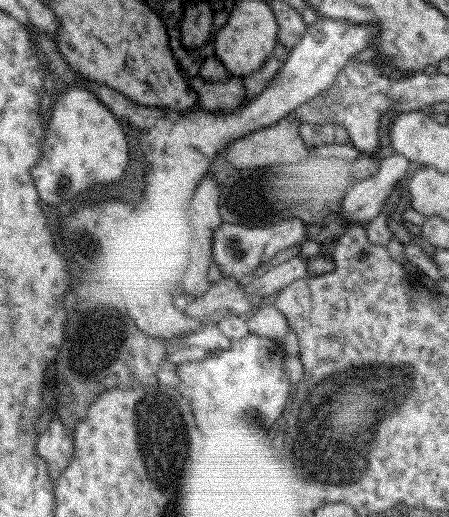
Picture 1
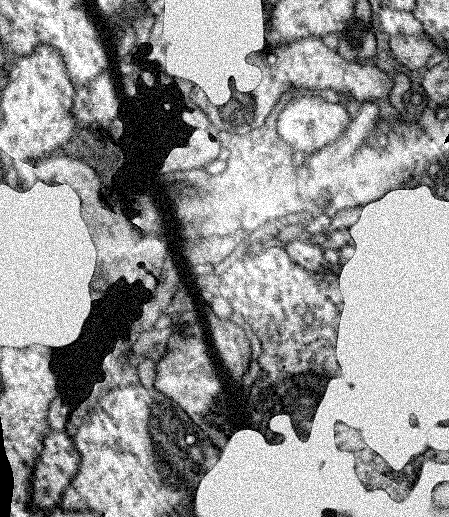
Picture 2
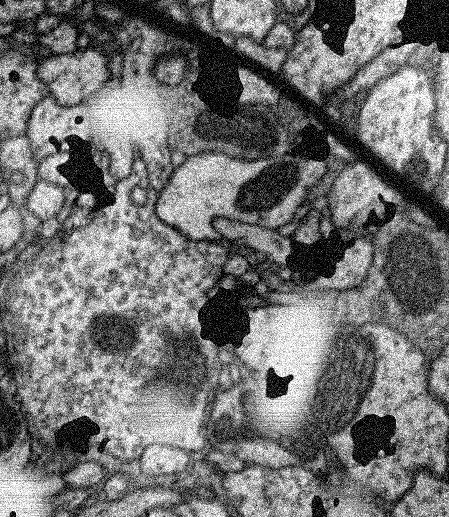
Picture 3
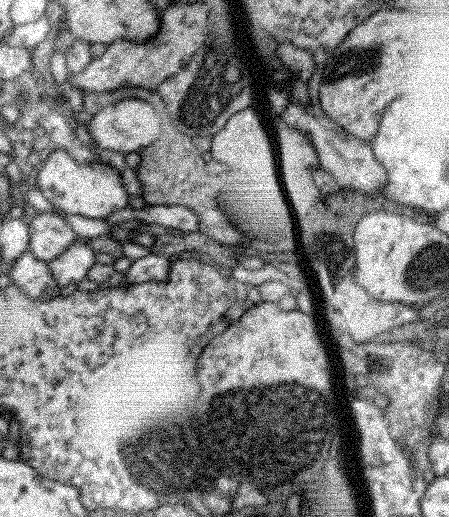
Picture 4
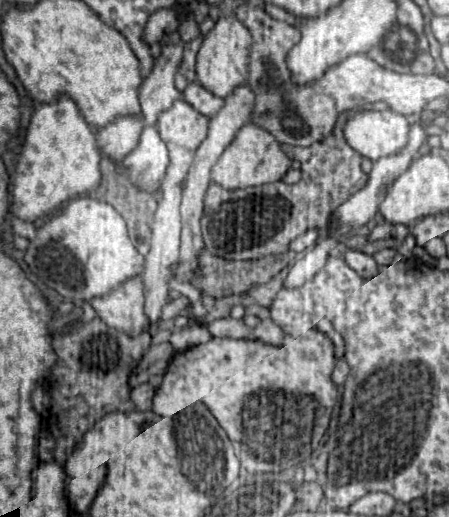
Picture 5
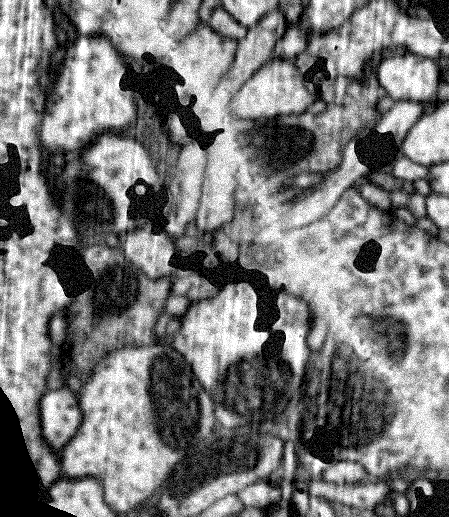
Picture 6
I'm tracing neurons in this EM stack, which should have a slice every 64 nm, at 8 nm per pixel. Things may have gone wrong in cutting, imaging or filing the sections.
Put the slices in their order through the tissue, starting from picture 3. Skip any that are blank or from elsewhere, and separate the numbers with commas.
3, 1, 6, 5, 2, 4

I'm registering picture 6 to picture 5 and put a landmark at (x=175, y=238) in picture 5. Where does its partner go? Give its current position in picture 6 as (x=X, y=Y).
(x=201, y=176)

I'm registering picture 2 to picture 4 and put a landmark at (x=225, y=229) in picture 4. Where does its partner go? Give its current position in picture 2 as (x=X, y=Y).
(x=218, y=219)

